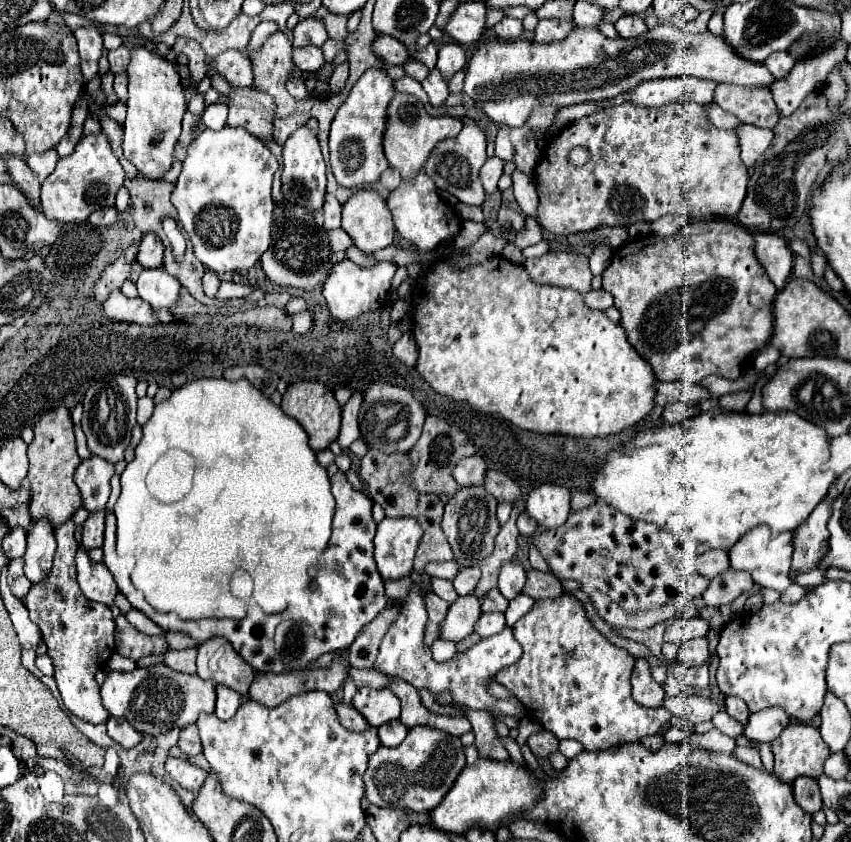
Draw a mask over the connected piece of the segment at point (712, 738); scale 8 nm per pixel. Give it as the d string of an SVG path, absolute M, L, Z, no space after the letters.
M712 729L708 733L694 733L686 739L688 745L698 747L698 749L706 749L706 751L716 751L716 753L732 753L734 749L734 739L722 735L718 729Z

